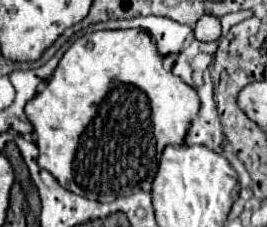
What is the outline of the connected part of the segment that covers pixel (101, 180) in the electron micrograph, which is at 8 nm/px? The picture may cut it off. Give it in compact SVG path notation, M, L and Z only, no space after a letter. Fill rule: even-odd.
M142 29L96 31L76 39L60 59L46 89L26 103L26 115L40 149L38 165L50 171L64 189L100 203L130 195L132 189L150 191L164 147L184 141L200 109L198 93L174 77L162 59L154 39Z

